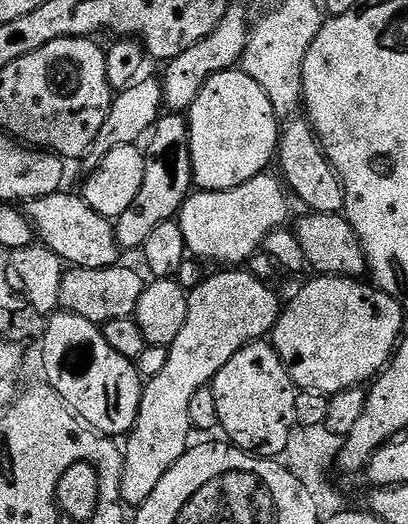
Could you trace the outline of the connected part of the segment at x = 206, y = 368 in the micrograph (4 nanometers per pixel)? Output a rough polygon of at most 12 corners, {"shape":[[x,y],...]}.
{"shape":[[250,271],[204,276],[144,384],[121,495],[138,507],[187,454],[189,402],[281,300]]}

